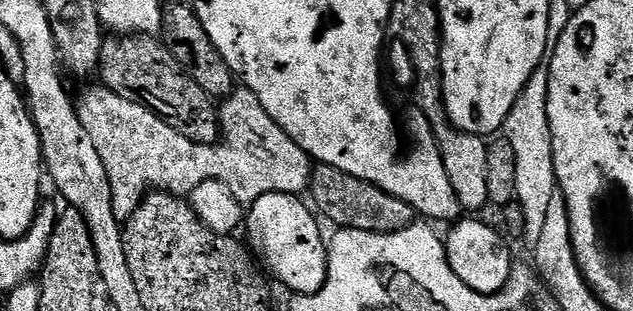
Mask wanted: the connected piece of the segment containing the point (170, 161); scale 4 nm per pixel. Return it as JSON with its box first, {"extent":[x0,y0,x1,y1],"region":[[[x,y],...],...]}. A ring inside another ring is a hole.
{"extent":[77,87,312,222],"region":[[[97,87],[90,89],[77,102],[78,118],[96,143],[96,151],[100,151],[100,159],[104,159],[104,167],[108,171],[108,179],[112,187],[112,203],[114,214],[120,222],[130,220],[138,210],[142,198],[148,190],[161,191],[171,195],[188,195],[205,181],[219,181],[232,191],[232,195],[243,207],[250,207],[254,201],[269,193],[282,192],[302,195],[310,188],[312,158],[301,147],[288,137],[277,126],[268,111],[260,103],[254,92],[245,87],[235,88],[226,96],[218,109],[218,127],[220,140],[212,145],[198,145],[192,139],[180,135],[163,117],[158,117],[148,107],[136,103],[132,99],[124,99],[111,89]]]}

